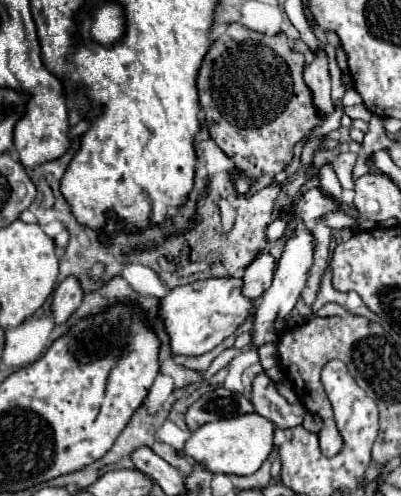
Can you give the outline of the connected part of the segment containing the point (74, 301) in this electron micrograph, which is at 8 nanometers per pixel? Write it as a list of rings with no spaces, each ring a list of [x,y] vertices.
[[[68,276],[64,282],[58,284],[52,296],[52,314],[54,314],[54,324],[64,324],[80,306],[82,302],[82,288],[80,282],[72,276]]]

